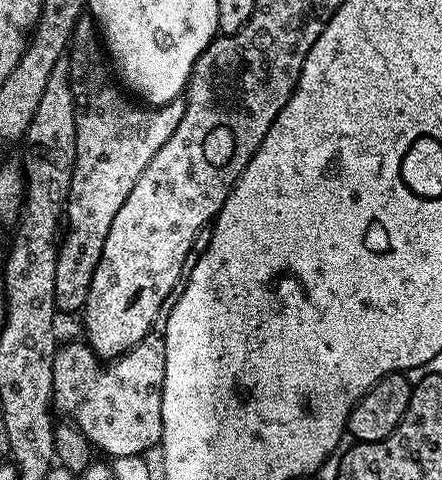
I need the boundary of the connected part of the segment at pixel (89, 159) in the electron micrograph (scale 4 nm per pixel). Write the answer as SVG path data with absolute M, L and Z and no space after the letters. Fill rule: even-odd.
M79 18L76 22L70 35L68 59L76 114L76 158L64 209L64 220L70 223L70 229L66 237L64 232L58 244L56 262L54 307L59 313L77 313L85 305L92 274L100 262L104 238L112 227L112 218L116 218L116 210L124 206L124 198L128 198L132 186L136 186L136 178L140 178L144 166L152 162L156 150L176 134L176 126L180 126L186 109L182 98L157 106L143 106L133 99L122 100L123 89L117 83L110 84L106 77L104 48L93 19ZM106 160L110 160L110 164L106 164Z

